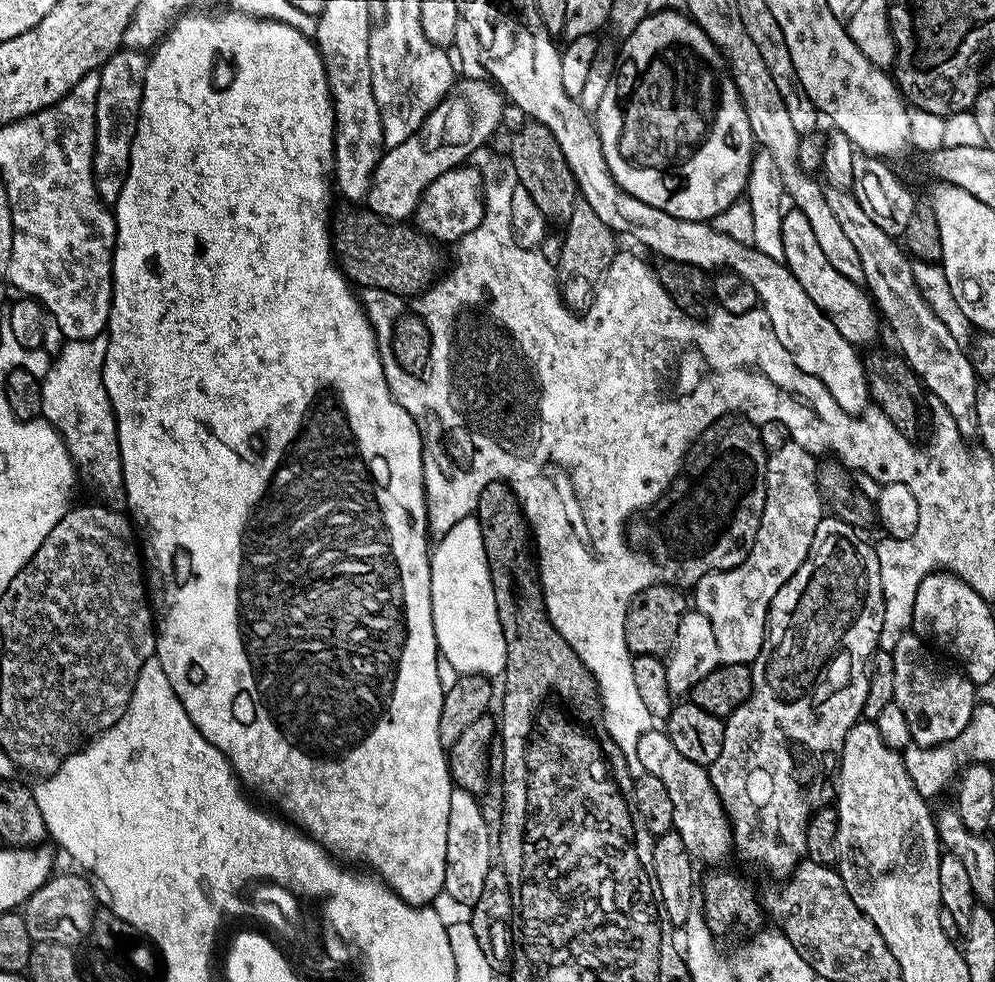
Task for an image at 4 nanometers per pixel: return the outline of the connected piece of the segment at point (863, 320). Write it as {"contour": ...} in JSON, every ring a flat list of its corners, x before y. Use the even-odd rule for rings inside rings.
{"contour":[[795,206,789,207,781,218,782,249,785,250,783,264,798,278,798,286,806,290,806,298,834,322,838,334,846,338,846,342,857,346,872,344,876,340,876,335,882,327,881,317,878,315,877,307,873,303,873,298,861,285,850,282,830,262,826,262,826,254,822,254,822,249,814,239,814,230,810,230,810,222,806,222,806,216]]}

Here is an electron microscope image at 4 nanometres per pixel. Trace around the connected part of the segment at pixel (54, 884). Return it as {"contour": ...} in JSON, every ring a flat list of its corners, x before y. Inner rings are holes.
{"contour":[[53,875,52,879,47,880,23,904,22,915,26,922,26,930,30,930,33,941,45,940,51,944,76,946,88,939,88,931,92,928,92,920,96,916,98,905,92,897,92,888,88,885,89,877,84,876]]}

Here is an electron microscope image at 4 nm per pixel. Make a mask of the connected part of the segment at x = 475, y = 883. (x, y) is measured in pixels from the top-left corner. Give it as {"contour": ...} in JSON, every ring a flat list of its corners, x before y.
{"contour":[[453,787,450,794,450,818,446,822,446,878,444,891,458,902,473,905,482,898,486,874,494,867,494,832,488,829,477,793]]}

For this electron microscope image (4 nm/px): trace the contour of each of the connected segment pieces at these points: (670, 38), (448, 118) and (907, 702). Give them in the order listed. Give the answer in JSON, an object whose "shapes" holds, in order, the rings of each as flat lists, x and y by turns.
{"shapes":[[[683,11,680,12,656,12,639,20,622,40,622,47,618,52,618,67,614,73,614,82,606,86,606,94,602,94,602,102,598,102,594,113,594,123,598,135,600,135,602,154,605,155,606,166,616,184,636,199,646,202,649,206,672,214,674,218,688,220,703,220,712,222,723,217,724,211,731,204,745,195,750,166,754,155,754,141,750,122,746,118,746,110,740,101,740,95,727,67,715,64,712,60,721,59,720,51,712,45,712,40,698,27,695,20,689,18]],[[477,79,453,83,447,96,425,116,420,127,401,145,389,148,381,155,368,187,367,211,389,222,407,221,420,205,420,195,434,178,461,167,467,156,474,155,495,134,506,104,499,95,492,96,491,83]],[[911,630,905,632,905,636,897,638,896,645,891,645,890,651,894,658,894,703,902,710,902,714,906,714,906,723,910,726,913,745,934,747,959,741,959,736,963,737,969,731,972,715,978,705,977,685,973,684,963,671,955,672,954,669,939,664,932,657,931,650,924,645,925,641,915,632]]]}

